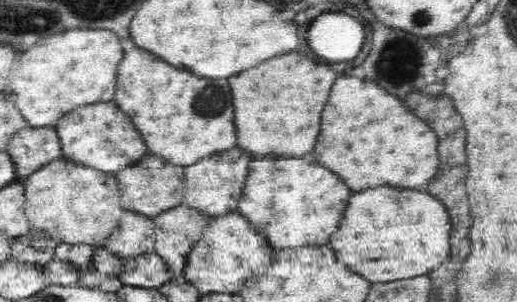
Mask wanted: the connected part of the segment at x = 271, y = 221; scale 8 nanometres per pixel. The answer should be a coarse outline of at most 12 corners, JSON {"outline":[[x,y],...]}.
{"outline":[[305,158],[253,160],[238,212],[271,248],[327,244],[351,190]]}

